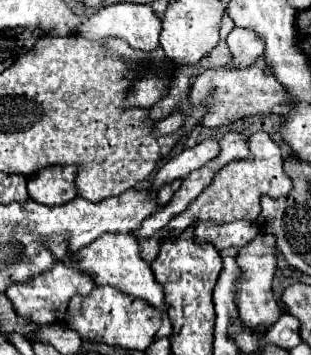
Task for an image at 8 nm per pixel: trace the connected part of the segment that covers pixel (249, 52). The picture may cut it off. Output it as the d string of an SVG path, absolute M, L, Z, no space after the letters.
M233 28L229 32L227 46L231 50L231 64L229 64L231 70L245 70L253 66L263 54L261 38L257 38L257 34L243 28Z

